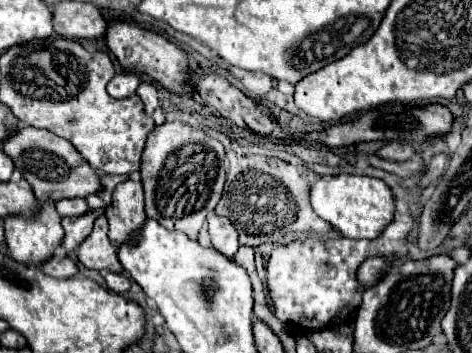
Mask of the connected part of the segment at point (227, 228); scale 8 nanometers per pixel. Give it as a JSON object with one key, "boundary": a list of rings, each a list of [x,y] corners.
{"boundary":[[[210,214],[208,216],[208,232],[210,232],[210,240],[212,240],[212,246],[222,252],[224,256],[232,258],[238,250],[238,232],[236,228],[232,226],[230,220],[222,218],[222,216],[216,216],[216,214]]]}

